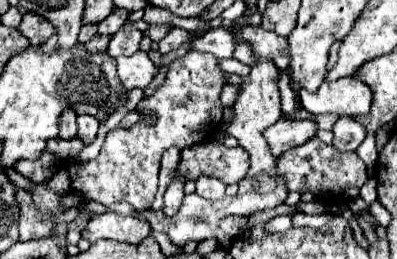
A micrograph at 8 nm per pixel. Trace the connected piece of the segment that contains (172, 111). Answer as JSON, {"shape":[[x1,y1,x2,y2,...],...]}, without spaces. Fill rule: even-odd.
{"shape":[[189,51,183,57,175,59,169,65,169,73,165,77,165,83,161,89,155,91,153,97,149,99,141,99,141,103,137,105,139,111,143,113,155,113,159,119,155,125,135,125,131,129,115,129,107,135,105,145,99,153,97,159,87,161,87,163,69,163,63,165,49,181,43,181,39,185,35,185,33,189,33,197,35,203,39,207,39,211,43,213,43,217,57,217,59,213,71,209,71,207,79,207,83,201,99,201,103,205,113,205,117,201,127,201,131,207,135,207,137,211,141,209,149,209,155,193,157,193,157,175,159,175,159,163,161,163,161,155,165,149,177,145,179,149,191,147,199,141,207,141,219,127,221,123,221,115,223,115,223,105,221,105,221,89,227,83,225,73,219,67,219,59,213,55,205,55,199,51]]}

